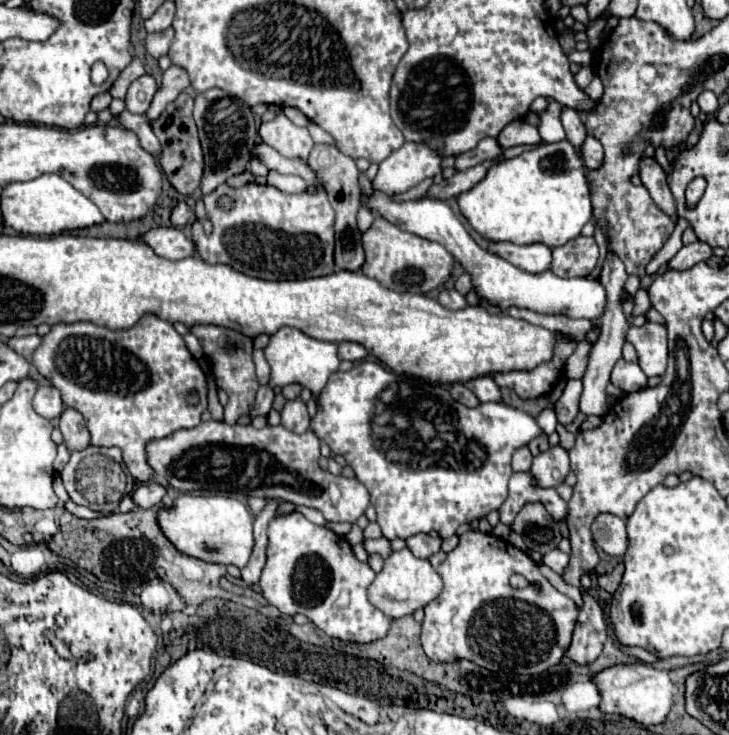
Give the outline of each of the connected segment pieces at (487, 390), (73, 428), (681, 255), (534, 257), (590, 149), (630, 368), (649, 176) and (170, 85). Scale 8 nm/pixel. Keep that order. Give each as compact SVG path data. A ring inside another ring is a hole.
M490 376L472 378L472 380L464 382L464 386L468 390L472 390L480 402L500 402L500 390Z
M66 408L60 416L60 432L64 436L64 444L66 448L72 450L84 450L90 446L90 432L86 428L84 418L80 416L80 412Z
M694 242L682 246L682 250L668 262L670 270L688 270L690 266L698 264L700 260L708 260L712 256L712 248L704 242Z
M490 242L490 252L496 252L500 258L508 260L516 268L532 274L550 270L552 262L552 250L546 244L518 246L512 242Z
M588 136L588 138L584 140L582 160L584 160L584 166L586 166L588 170L598 170L598 168L602 166L602 162L604 162L604 148L602 148L602 144L600 144L596 138Z
M618 360L614 370L612 370L612 378L610 382L620 388L624 394L630 394L630 392L638 392L642 388L648 386L648 378L646 374L642 372L640 364L638 362L626 362L626 360Z
M642 158L640 160L640 172L638 172L642 184L648 188L652 200L668 214L676 220L676 204L672 200L672 194L668 190L666 184L666 172L664 168L656 162L656 158Z
M170 66L164 76L162 76L162 88L156 92L146 116L148 120L156 120L156 116L160 116L160 112L166 108L168 102L172 102L182 90L186 90L190 86L190 78L188 72L180 66Z

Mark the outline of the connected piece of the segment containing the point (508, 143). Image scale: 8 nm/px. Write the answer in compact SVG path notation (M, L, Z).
M516 120L512 124L508 124L500 134L498 134L498 144L502 150L512 148L512 146L520 146L520 144L540 144L542 138L536 130L536 126L528 124L526 120Z

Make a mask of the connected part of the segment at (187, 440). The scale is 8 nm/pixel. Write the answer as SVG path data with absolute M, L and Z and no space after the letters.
M208 420L202 422L194 428L184 428L176 430L166 438L160 440L150 440L146 444L146 460L148 466L152 468L156 480L166 482L178 492L190 492L190 490L208 490L216 494L242 494L242 496L260 496L260 498L282 498L286 502L292 502L294 506L308 506L316 508L324 514L326 522L356 522L368 502L368 490L364 484L360 484L356 478L344 478L344 476L334 476L328 470L322 470L318 466L320 458L320 440L316 438L314 432L304 432L304 434L294 434L286 430L282 424L280 426L264 426L256 430L252 424L226 424L226 422L216 422Z

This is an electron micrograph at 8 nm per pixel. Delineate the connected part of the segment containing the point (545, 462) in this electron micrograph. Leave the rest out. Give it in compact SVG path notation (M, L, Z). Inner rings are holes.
M560 444L538 454L530 468L530 474L534 476L538 486L558 486L564 482L568 472L570 472L568 450L562 448Z

